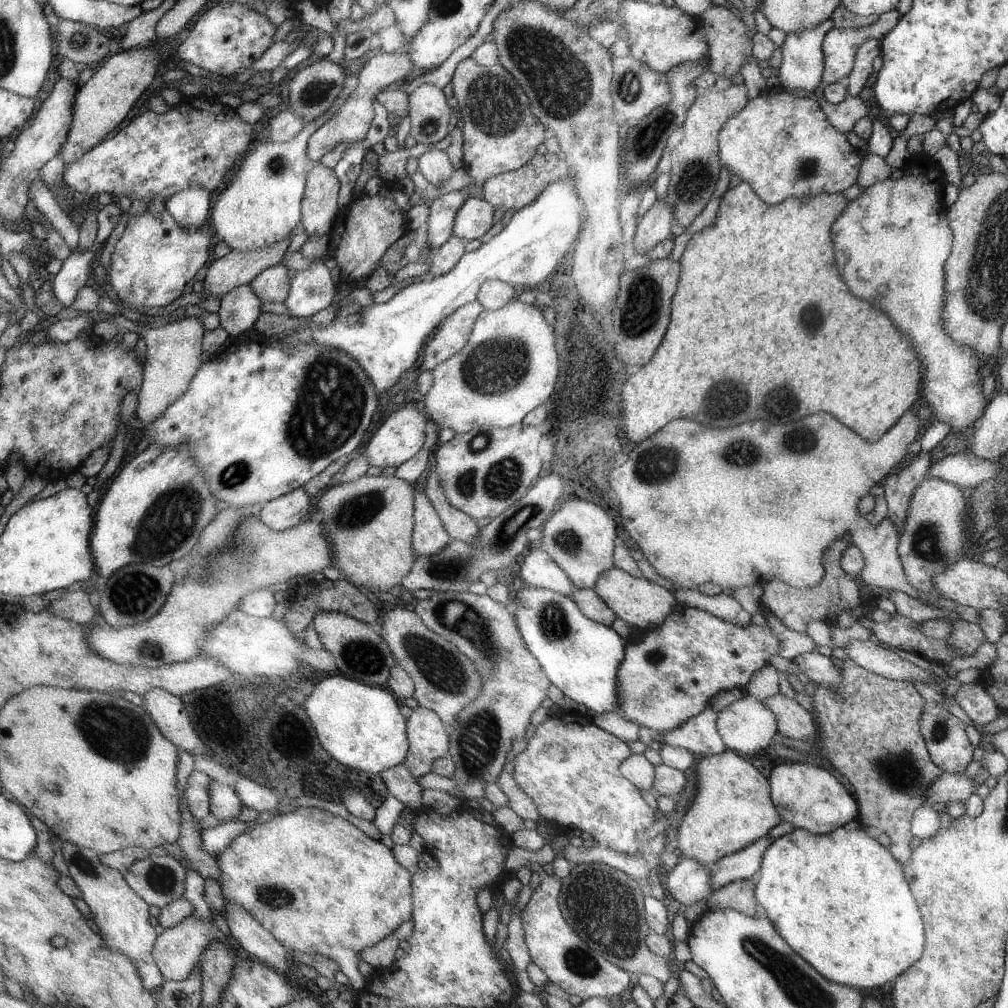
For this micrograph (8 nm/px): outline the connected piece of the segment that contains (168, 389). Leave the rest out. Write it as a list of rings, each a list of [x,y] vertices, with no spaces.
[[[197,312],[195,318],[184,318],[166,324],[162,328],[148,329],[140,336],[143,352],[146,354],[143,370],[143,384],[139,386],[137,401],[137,419],[139,425],[152,423],[188,389],[192,376],[204,363],[205,356],[201,343],[206,332],[201,317],[204,312]]]

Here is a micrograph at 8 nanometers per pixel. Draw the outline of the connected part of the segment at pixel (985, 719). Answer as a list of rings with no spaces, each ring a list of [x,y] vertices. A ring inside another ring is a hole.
[[[981,682],[975,684],[962,684],[954,695],[955,702],[968,714],[983,734],[982,727],[1003,714],[995,701],[985,693]]]

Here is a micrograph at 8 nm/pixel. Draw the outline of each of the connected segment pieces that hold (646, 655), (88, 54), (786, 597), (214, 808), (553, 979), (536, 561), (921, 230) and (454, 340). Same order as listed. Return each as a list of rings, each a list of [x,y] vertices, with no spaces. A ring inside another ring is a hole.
[[[678,606],[659,628],[645,632],[639,639],[626,642],[626,646],[620,669],[622,702],[617,712],[639,726],[662,732],[675,730],[692,716],[703,712],[710,698],[718,692],[746,688],[753,675],[764,668],[768,658],[779,650],[778,638],[768,626],[751,624],[750,627],[738,627],[707,611],[686,606]]]
[[[61,19],[54,26],[58,53],[73,62],[96,68],[116,51],[116,44],[94,26]]]
[[[838,539],[832,542],[830,549],[825,554],[826,577],[822,578],[817,586],[809,587],[808,590],[797,590],[796,587],[790,587],[788,584],[775,579],[771,582],[762,584],[763,594],[761,603],[772,614],[775,615],[788,629],[805,633],[808,622],[814,620],[822,621],[828,618],[830,614],[836,614],[840,610],[856,608],[860,604],[858,598],[858,588],[852,582],[849,574],[841,566],[842,554],[852,544],[852,540]]]
[[[211,780],[207,787],[209,795],[209,810],[214,813],[219,822],[238,820],[239,814],[242,814],[244,804],[236,790],[230,786]]]
[[[551,873],[547,874],[520,913],[533,964],[546,974],[549,982],[558,985],[570,996],[576,995],[583,1000],[593,997],[616,1000],[619,994],[630,986],[630,982],[635,981],[635,976],[629,971],[617,968],[606,957],[591,950],[589,944],[580,939],[565,922],[557,902],[561,886],[562,882]]]
[[[533,544],[533,549],[517,570],[517,576],[522,579],[523,586],[547,589],[562,595],[571,594],[575,587],[564,570],[535,544]]]
[[[914,154],[908,164],[902,169],[904,176],[902,178],[886,178],[885,180],[876,182],[874,185],[867,187],[860,192],[858,198],[854,198],[846,206],[842,212],[842,218],[838,218],[838,222],[834,222],[834,246],[838,246],[838,266],[842,266],[842,278],[846,278],[846,282],[850,282],[850,290],[854,290],[854,294],[858,294],[858,298],[866,298],[866,302],[874,302],[874,306],[882,306],[885,314],[894,322],[894,326],[898,330],[906,330],[906,334],[910,334],[910,342],[913,346],[918,346],[916,350],[917,358],[920,359],[922,367],[925,367],[925,376],[922,382],[922,402],[932,410],[931,422],[942,422],[946,424],[952,433],[967,433],[970,427],[977,426],[982,414],[985,413],[988,400],[982,394],[982,374],[980,374],[980,360],[976,356],[976,352],[963,343],[952,339],[945,330],[945,301],[946,290],[944,290],[944,268],[945,263],[950,256],[950,248],[953,248],[953,230],[949,226],[949,220],[946,220],[946,208],[942,204],[942,188],[944,188],[944,178],[940,168],[934,164],[932,157],[924,154]]]
[[[478,300],[463,305],[441,323],[441,330],[426,346],[421,371],[434,369],[439,363],[457,354],[468,341],[475,319],[485,309]]]

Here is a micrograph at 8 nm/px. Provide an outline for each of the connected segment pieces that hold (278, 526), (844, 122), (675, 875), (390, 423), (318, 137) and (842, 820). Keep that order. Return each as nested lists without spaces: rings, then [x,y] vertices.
[[[299,487],[274,501],[264,503],[259,520],[271,530],[284,531],[306,519],[310,506],[315,506],[315,501]]]
[[[846,97],[836,105],[829,104],[825,98],[818,103],[830,124],[844,135],[852,131],[857,122],[868,115],[868,108],[859,97]]]
[[[684,858],[666,878],[668,893],[682,906],[706,900],[714,891],[709,884],[709,868],[696,860]]]
[[[403,404],[393,411],[388,412],[388,416],[381,422],[381,426],[372,434],[372,438],[366,444],[365,458],[371,466],[378,468],[398,467],[406,463],[422,450],[425,442],[425,424],[428,417],[424,410],[413,404]]]
[[[404,46],[394,53],[380,53],[376,57],[367,60],[366,65],[360,70],[358,86],[346,98],[346,101],[337,109],[328,121],[325,121],[309,139],[308,156],[314,163],[318,163],[323,157],[334,151],[343,143],[355,143],[367,138],[370,125],[375,117],[374,102],[378,92],[384,87],[400,80],[408,78],[408,74],[414,69],[409,60],[409,46]]]
[[[784,762],[773,768],[770,787],[773,788],[773,803],[781,812],[782,821],[794,825],[795,829],[803,829],[814,835],[831,834],[859,816],[860,804],[854,802],[836,776],[828,772],[828,768],[798,762],[786,765]]]

